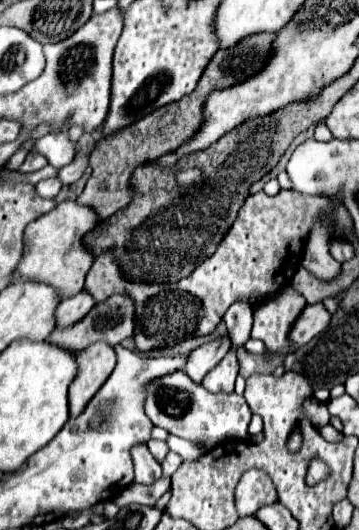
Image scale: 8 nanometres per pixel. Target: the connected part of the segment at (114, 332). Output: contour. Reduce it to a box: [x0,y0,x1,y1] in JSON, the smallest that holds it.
[45,294,135,354]

